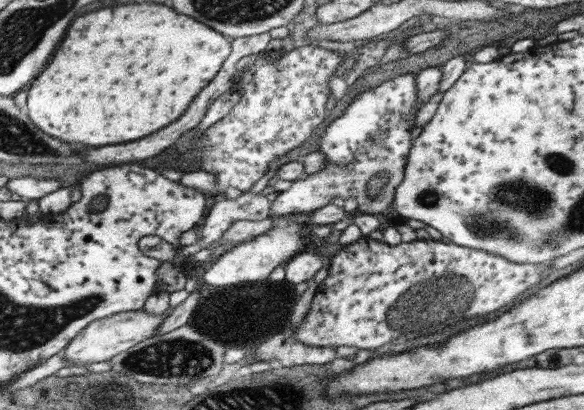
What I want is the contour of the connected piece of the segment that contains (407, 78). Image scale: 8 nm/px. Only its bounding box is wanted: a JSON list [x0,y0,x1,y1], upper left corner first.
[269,73,418,217]

